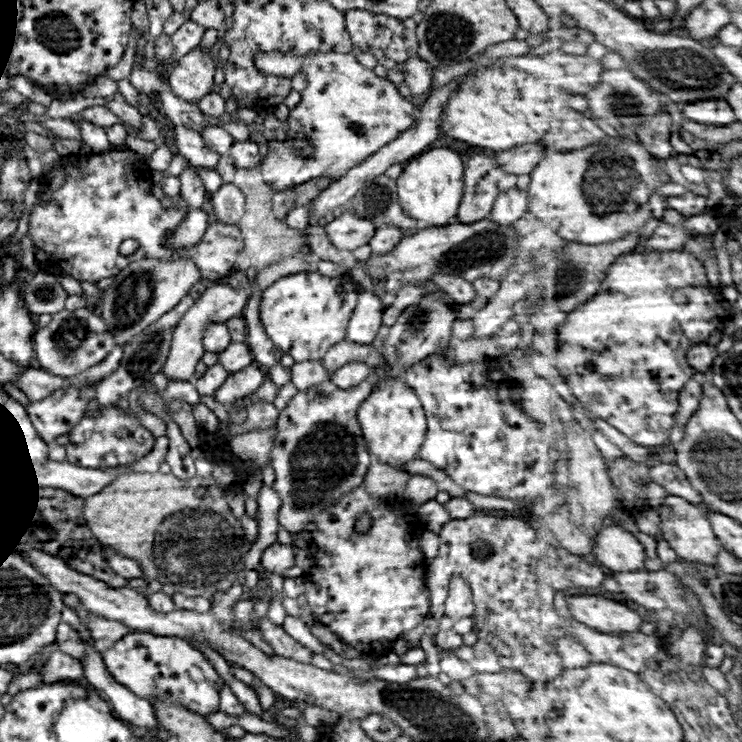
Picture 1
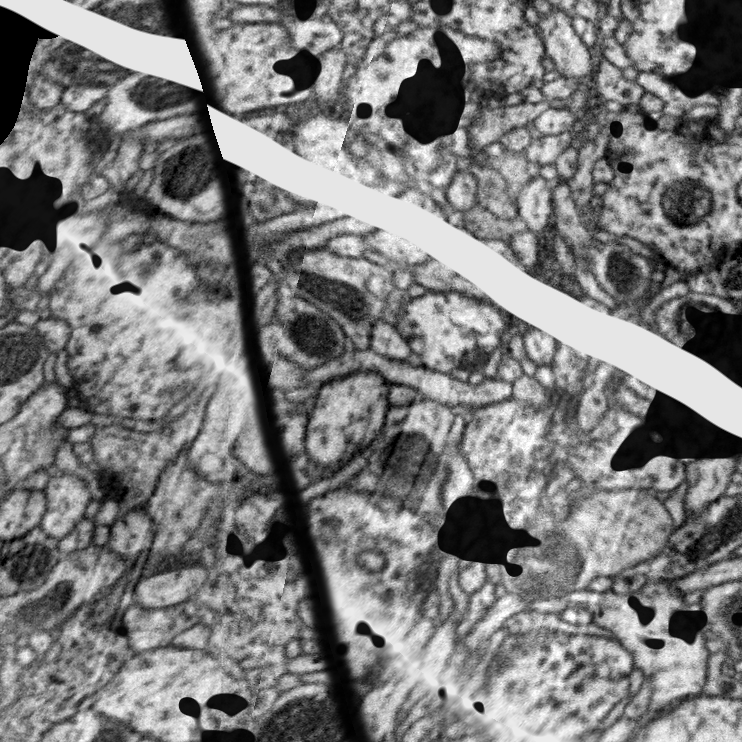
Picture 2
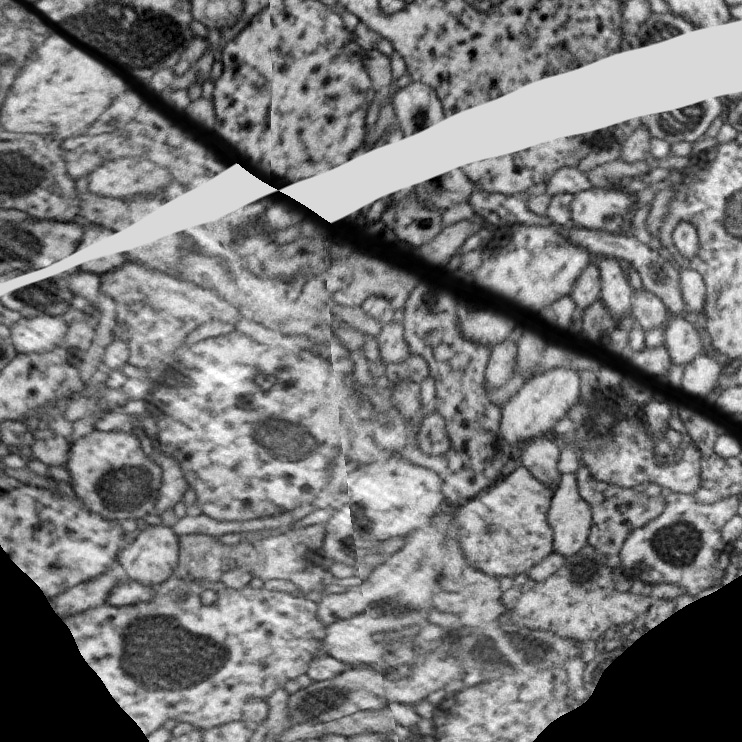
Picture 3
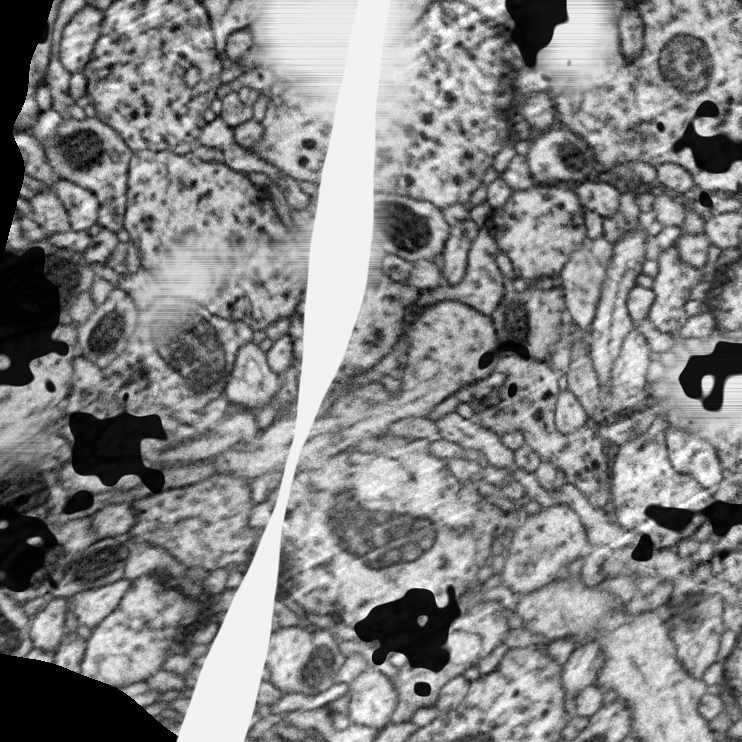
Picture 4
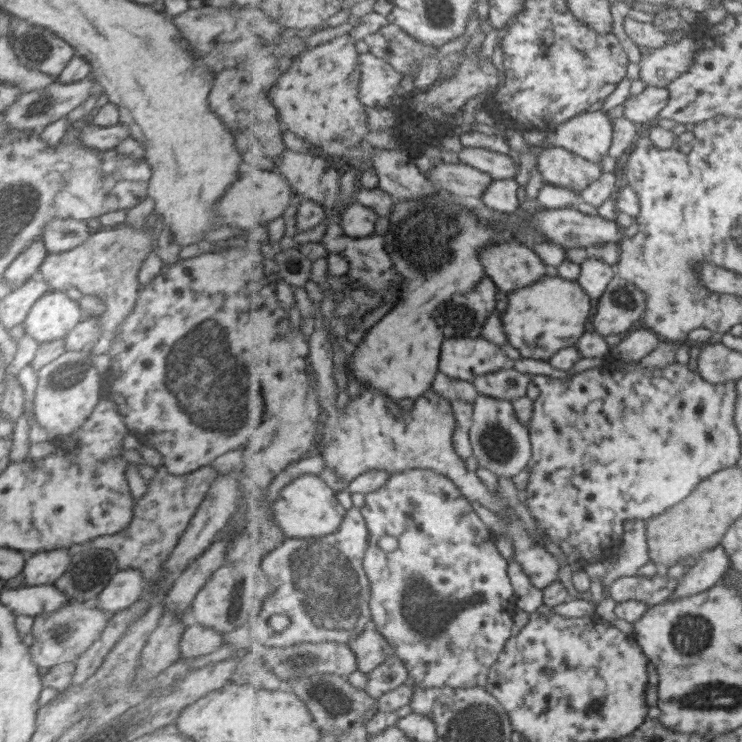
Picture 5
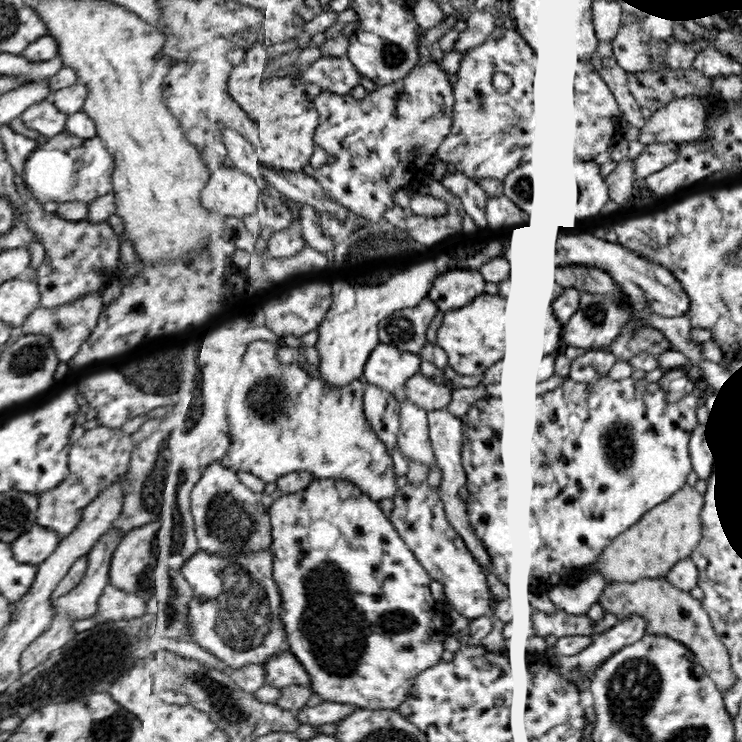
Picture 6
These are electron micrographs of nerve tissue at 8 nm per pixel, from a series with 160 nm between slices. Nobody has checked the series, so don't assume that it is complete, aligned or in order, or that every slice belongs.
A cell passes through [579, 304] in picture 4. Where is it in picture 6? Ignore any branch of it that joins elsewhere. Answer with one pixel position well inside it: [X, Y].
[455, 288]

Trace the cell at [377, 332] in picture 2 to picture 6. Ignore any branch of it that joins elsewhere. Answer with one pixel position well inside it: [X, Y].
[389, 368]

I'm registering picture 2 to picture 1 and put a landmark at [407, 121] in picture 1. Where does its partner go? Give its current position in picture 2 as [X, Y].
[348, 85]

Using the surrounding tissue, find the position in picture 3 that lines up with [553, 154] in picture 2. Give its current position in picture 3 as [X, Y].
[669, 343]

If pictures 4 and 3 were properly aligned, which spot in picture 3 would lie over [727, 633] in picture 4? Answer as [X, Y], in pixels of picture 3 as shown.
[476, 674]

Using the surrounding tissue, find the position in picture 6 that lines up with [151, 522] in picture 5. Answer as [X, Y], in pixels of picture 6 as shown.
[72, 473]

